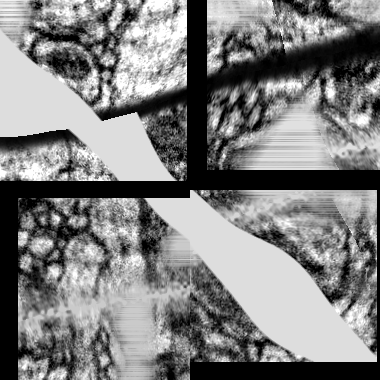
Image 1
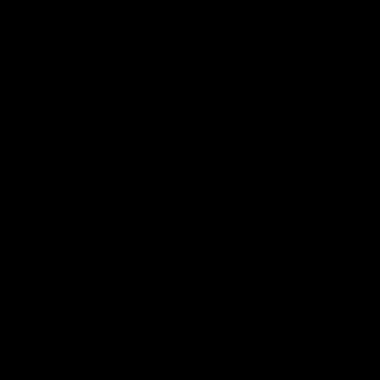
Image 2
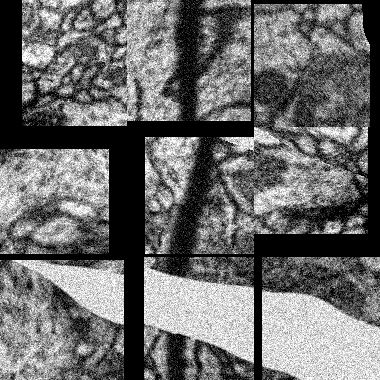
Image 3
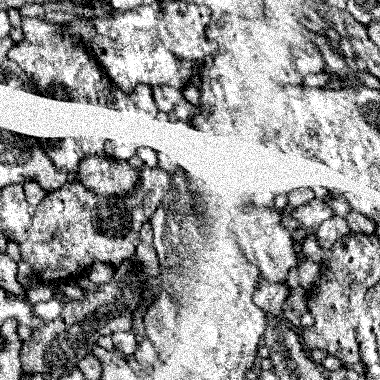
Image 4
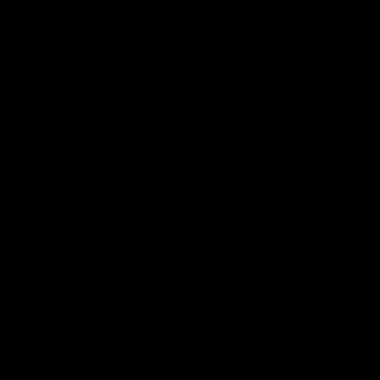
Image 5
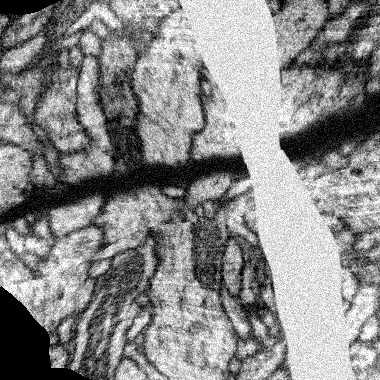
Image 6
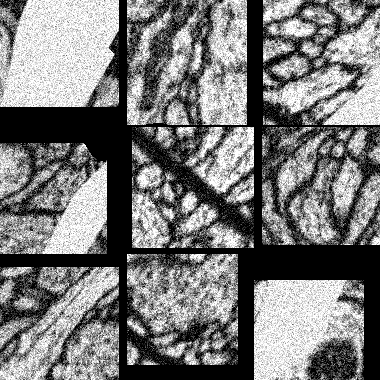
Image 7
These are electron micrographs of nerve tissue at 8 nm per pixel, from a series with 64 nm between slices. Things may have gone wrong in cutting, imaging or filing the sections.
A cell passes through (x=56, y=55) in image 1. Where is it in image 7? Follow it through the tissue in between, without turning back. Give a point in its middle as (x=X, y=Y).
(x=311, y=212)

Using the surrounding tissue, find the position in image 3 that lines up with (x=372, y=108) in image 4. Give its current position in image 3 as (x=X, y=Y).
(x=59, y=113)

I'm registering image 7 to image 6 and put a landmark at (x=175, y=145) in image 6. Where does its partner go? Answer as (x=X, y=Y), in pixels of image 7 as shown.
(x=33, y=377)

